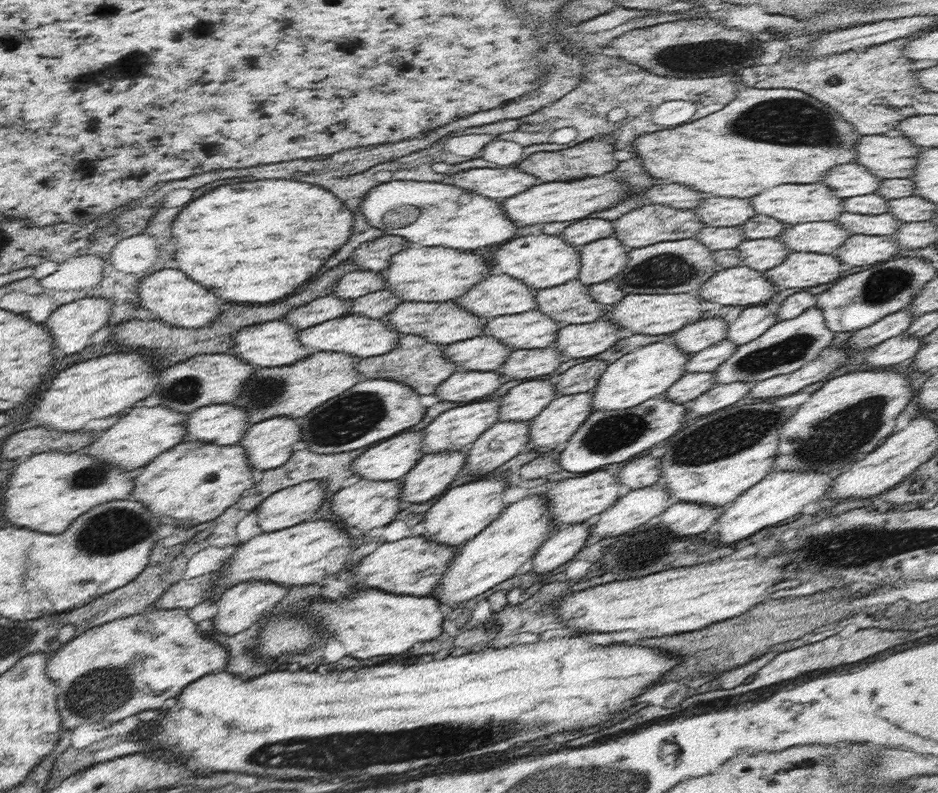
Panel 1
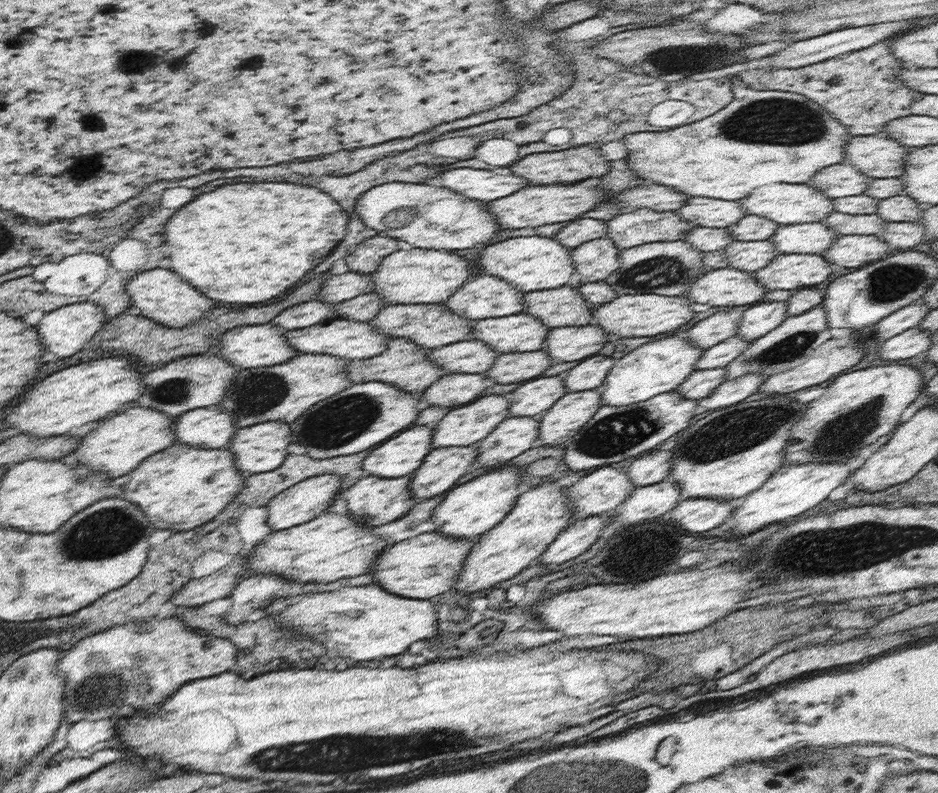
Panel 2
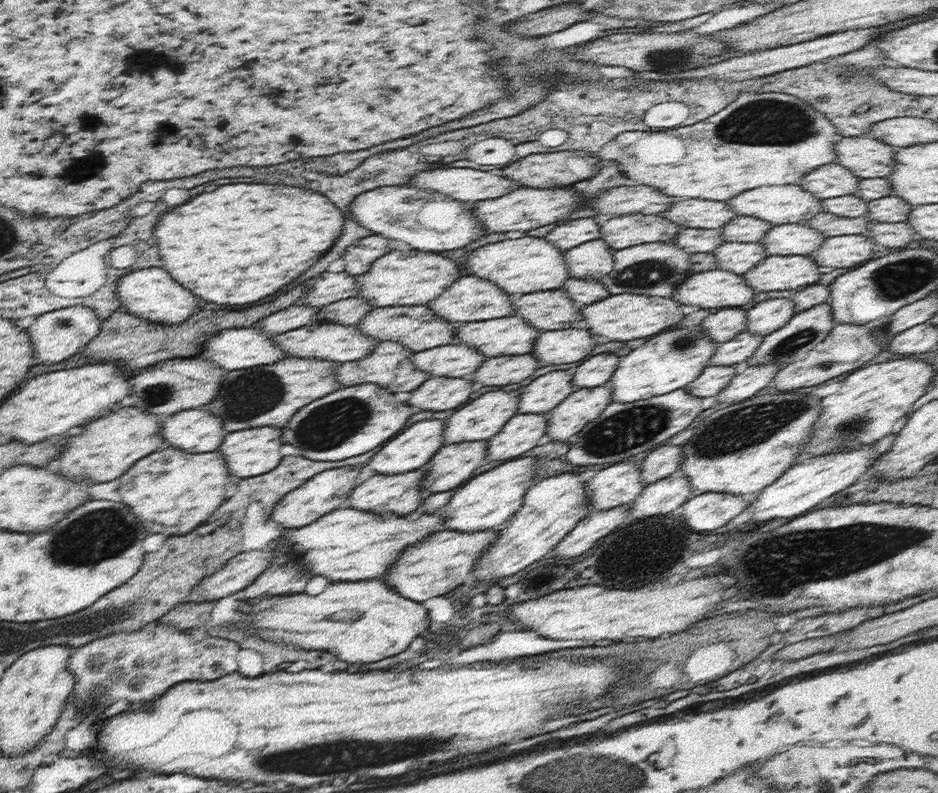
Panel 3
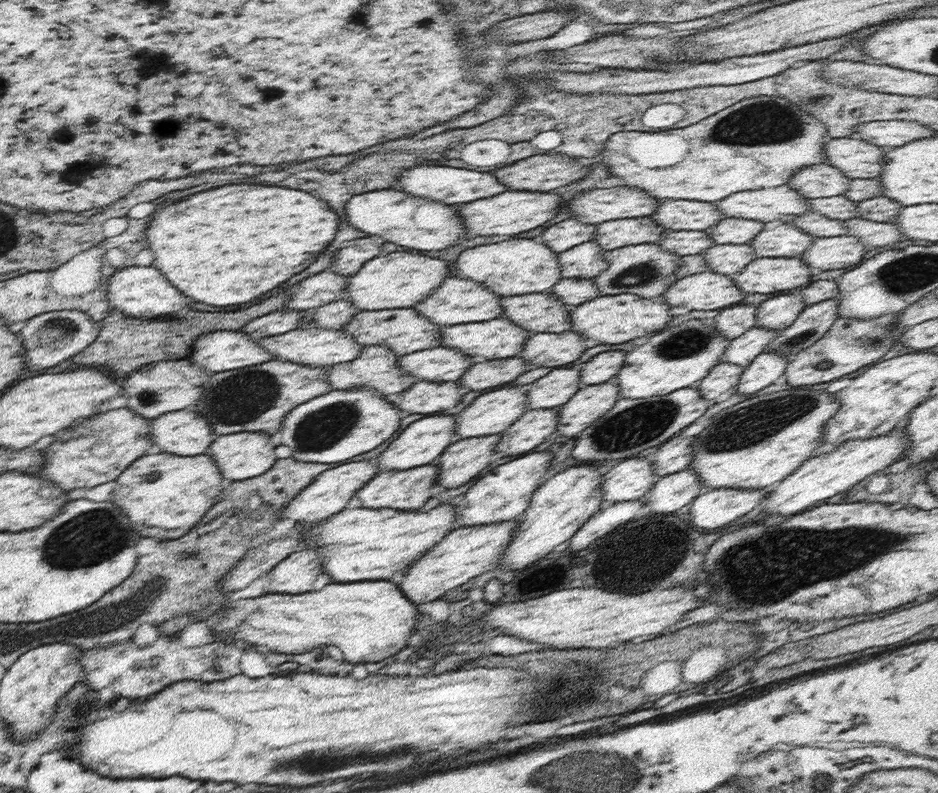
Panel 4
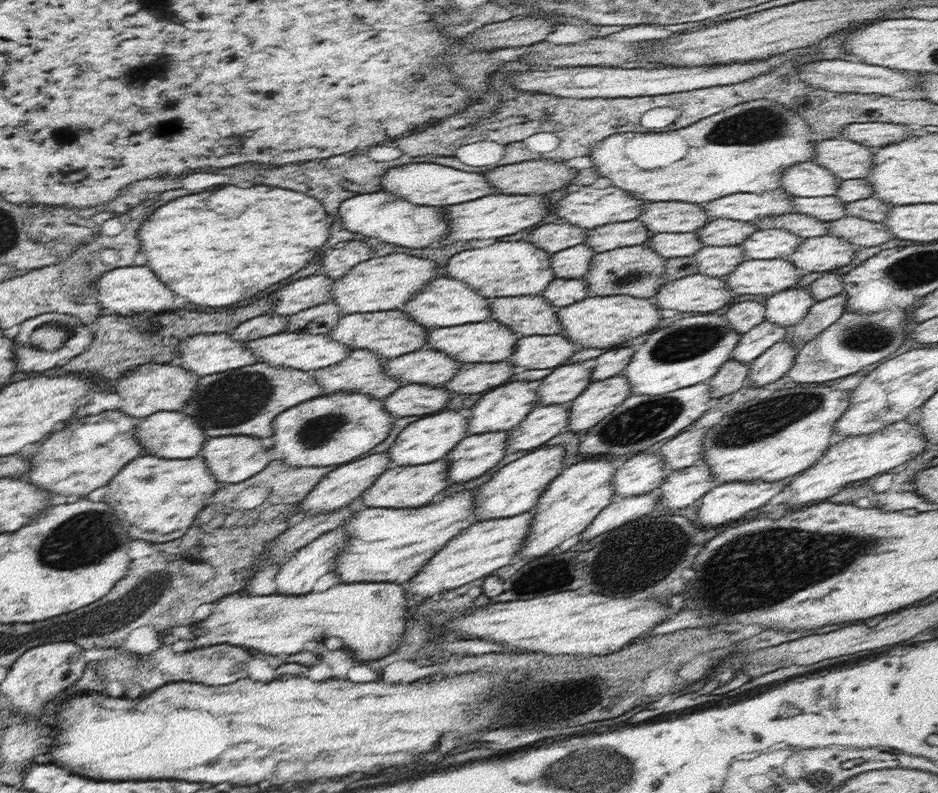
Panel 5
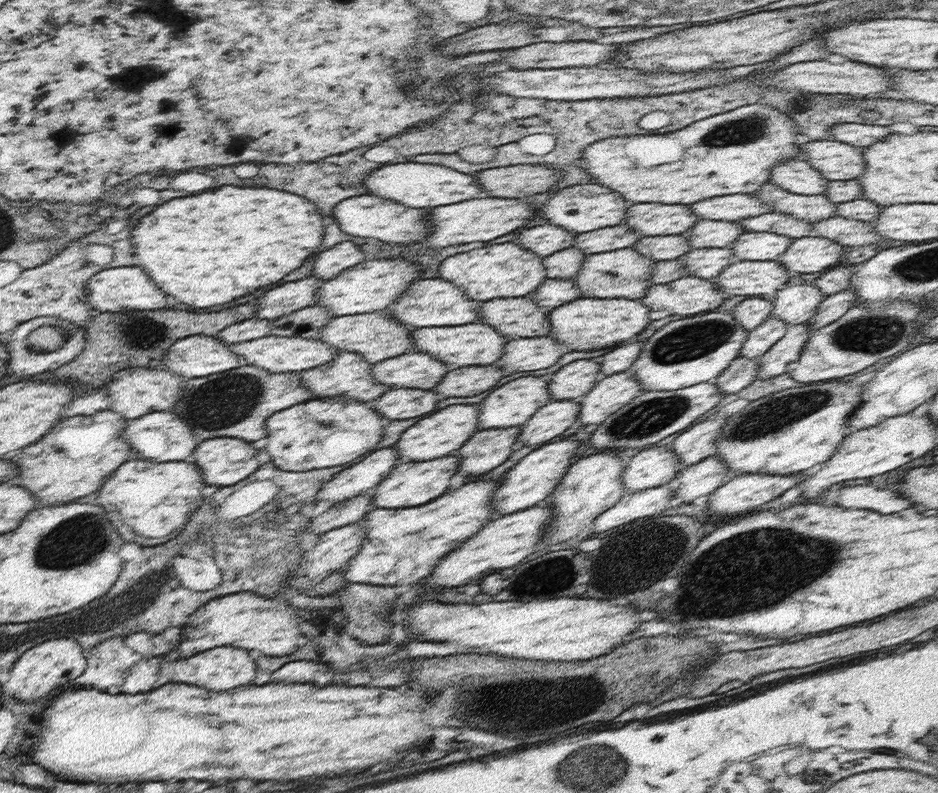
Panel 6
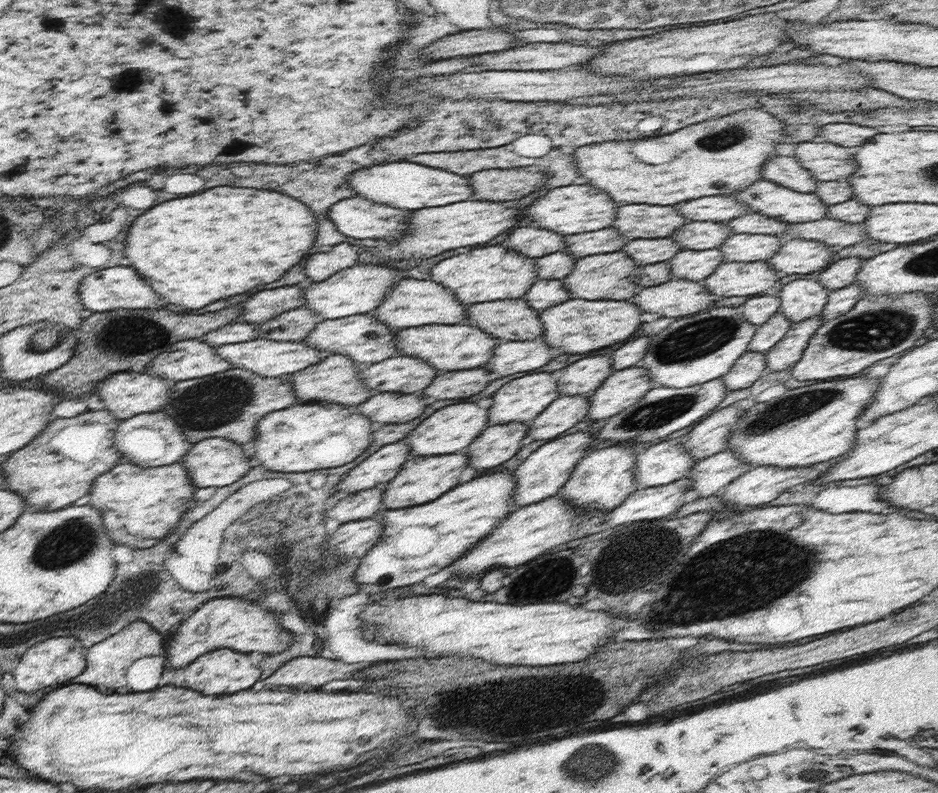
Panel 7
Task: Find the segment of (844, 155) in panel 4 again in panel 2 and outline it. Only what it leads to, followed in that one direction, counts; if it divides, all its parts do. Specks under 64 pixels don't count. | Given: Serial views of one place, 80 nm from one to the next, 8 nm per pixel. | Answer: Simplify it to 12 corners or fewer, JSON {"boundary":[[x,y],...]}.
{"boundary":[[876,135],[853,136],[846,162],[871,178],[902,176],[906,148]]}

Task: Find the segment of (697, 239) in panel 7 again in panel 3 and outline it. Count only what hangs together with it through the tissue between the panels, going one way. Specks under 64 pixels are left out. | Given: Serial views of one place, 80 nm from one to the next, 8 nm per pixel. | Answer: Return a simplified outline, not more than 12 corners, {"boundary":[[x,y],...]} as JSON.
{"boundary":[[736,215],[721,228],[723,242],[758,243],[772,226]]}

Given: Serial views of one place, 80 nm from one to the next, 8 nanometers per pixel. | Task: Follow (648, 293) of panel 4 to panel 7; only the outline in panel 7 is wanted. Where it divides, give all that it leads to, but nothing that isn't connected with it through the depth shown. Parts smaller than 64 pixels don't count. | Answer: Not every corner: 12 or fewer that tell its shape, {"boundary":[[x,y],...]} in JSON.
{"boundary":[[623,250],[576,259],[572,299],[632,300],[637,264]]}

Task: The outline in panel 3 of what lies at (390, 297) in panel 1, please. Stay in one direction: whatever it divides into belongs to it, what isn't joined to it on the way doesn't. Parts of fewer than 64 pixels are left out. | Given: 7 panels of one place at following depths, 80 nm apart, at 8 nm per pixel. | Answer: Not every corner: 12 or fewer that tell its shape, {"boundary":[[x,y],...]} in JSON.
{"boundary":[[357,295],[320,307],[316,322],[357,325],[372,308]]}

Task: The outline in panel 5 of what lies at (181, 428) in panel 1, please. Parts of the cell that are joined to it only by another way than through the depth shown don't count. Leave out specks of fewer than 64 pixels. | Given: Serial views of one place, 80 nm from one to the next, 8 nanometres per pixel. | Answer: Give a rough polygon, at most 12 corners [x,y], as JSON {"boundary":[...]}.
{"boundary":[[118,410],[74,417],[32,454],[30,482],[86,497],[144,452]]}

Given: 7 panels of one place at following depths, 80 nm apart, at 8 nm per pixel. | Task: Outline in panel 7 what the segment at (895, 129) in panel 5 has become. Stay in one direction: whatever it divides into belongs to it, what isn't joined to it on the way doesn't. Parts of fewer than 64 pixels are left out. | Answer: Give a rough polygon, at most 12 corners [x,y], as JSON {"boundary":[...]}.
{"boundary":[[832,123],[819,128],[817,139],[851,150],[878,131],[858,124]]}

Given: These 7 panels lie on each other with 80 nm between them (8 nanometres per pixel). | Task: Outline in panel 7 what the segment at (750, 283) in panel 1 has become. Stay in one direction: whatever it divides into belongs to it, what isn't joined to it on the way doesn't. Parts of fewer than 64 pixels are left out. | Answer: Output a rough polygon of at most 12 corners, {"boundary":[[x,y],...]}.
{"boundary":[[672,278],[638,290],[643,312],[675,319],[715,302],[705,283]]}

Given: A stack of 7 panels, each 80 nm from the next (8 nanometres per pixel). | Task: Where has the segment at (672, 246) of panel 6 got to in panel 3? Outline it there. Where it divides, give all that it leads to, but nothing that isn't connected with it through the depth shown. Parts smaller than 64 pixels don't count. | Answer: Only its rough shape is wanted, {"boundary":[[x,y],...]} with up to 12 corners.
{"boundary":[[685,228],[674,241],[690,254],[715,252],[722,229]]}

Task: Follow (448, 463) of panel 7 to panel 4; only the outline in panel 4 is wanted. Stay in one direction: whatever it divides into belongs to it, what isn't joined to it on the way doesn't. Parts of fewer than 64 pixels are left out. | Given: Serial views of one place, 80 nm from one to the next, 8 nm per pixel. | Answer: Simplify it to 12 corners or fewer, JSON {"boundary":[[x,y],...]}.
{"boundary":[[438,465],[387,470],[355,494],[366,508],[418,511]]}

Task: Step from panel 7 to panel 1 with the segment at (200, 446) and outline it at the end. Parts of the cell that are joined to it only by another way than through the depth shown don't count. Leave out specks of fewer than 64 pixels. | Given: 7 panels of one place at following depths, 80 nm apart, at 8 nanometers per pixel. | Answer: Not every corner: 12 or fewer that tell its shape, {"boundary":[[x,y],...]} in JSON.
{"boundary":[[296,418],[250,425],[238,444],[254,469],[288,462]]}

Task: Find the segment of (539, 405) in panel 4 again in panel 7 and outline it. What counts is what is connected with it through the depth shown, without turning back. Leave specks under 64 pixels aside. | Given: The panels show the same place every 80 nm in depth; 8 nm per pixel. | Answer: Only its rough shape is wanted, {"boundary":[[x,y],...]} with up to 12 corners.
{"boundary":[[611,353],[557,374],[560,396],[592,396],[613,373]]}

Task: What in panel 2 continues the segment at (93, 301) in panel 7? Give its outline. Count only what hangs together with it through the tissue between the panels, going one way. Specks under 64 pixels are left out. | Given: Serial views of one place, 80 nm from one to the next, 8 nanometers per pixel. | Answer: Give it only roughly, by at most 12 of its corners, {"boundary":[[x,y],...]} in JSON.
{"boundary":[[176,272],[136,274],[131,306],[173,330],[214,306]]}

